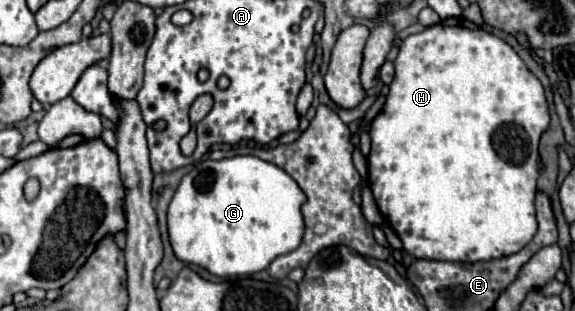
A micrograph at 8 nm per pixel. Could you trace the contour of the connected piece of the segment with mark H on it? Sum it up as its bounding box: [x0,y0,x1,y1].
[368,18,550,262]

